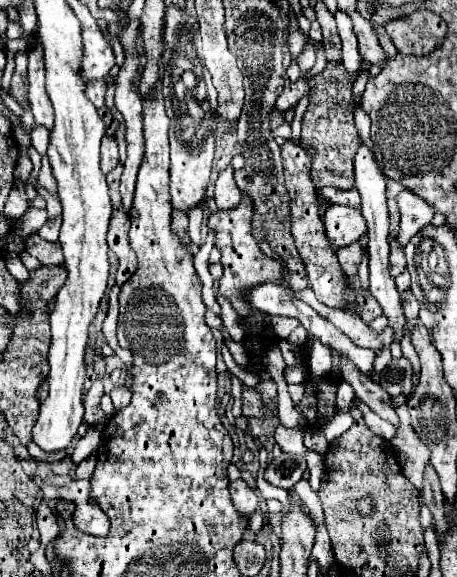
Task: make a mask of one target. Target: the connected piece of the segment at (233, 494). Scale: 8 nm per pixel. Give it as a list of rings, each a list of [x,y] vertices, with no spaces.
[[[242,478],[230,482],[230,500],[236,506],[238,514],[242,518],[246,518],[246,520],[250,520],[250,516],[258,508],[258,496],[256,496],[256,492],[252,492]]]

